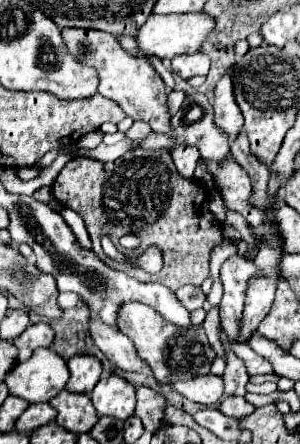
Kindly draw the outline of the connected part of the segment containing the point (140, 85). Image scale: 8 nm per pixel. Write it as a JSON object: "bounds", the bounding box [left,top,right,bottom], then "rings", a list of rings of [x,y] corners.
{"bounds":[62,28,170,132],"rings":[[[66,28],[62,30],[62,38],[70,50],[70,54],[74,54],[74,58],[80,58],[80,62],[84,66],[92,66],[98,72],[100,84],[98,84],[98,92],[106,98],[116,100],[122,110],[126,112],[126,116],[134,118],[134,120],[144,120],[150,124],[150,128],[154,132],[170,132],[170,116],[168,116],[168,108],[166,108],[166,88],[162,78],[156,74],[156,70],[148,64],[146,58],[140,56],[132,56],[128,54],[116,36],[100,32],[100,30],[82,30],[82,28]]]}

